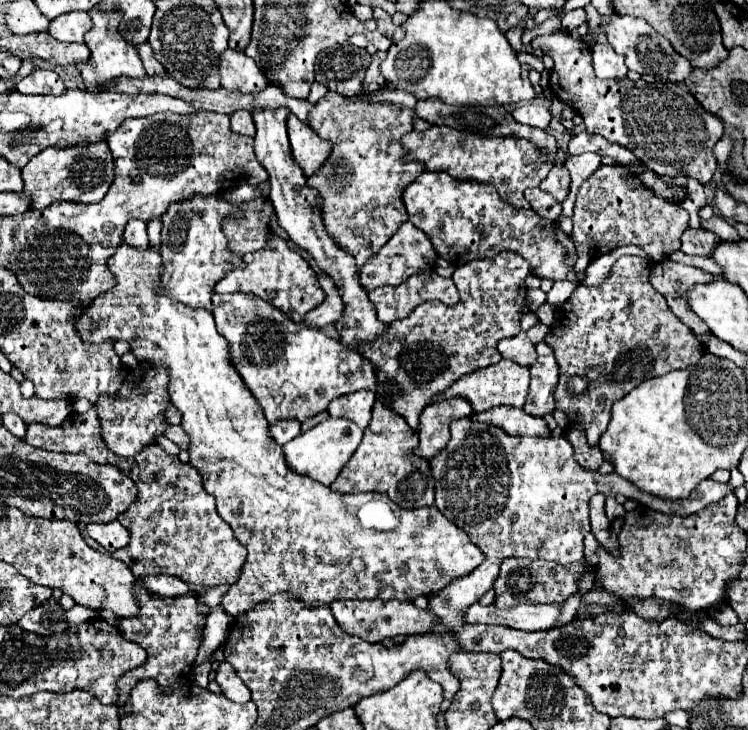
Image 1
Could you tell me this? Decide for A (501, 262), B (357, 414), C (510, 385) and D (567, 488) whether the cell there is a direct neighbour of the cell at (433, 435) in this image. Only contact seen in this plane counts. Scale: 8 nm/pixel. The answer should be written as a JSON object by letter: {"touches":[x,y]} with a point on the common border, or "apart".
{"A":{"touches":[420,414]},"B":"apart","C":{"touches":[454,398]},"D":{"touches":[450,435]}}

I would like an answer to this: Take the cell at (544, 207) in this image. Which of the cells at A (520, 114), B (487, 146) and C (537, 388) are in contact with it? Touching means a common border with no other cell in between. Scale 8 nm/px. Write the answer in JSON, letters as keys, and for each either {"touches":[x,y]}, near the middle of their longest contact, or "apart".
{"A":"apart","B":{"touches":[525,197]},"C":"apart"}

